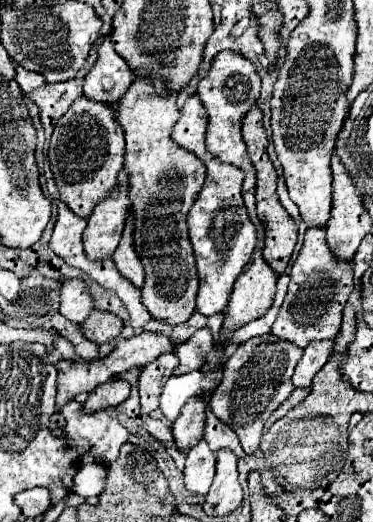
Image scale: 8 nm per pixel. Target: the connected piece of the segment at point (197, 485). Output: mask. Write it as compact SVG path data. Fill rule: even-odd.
M200 440L186 452L186 466L184 466L184 484L186 490L194 494L206 494L212 478L214 478L214 464L216 456L210 452L208 442Z

